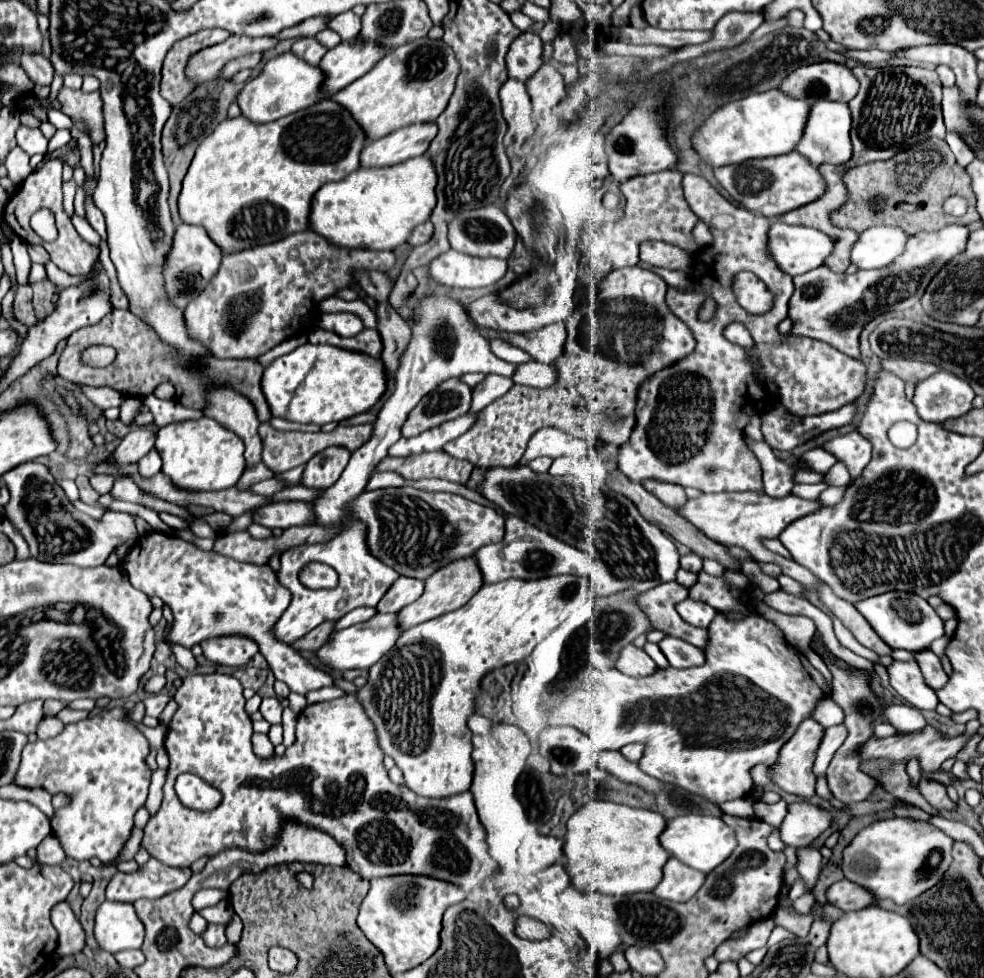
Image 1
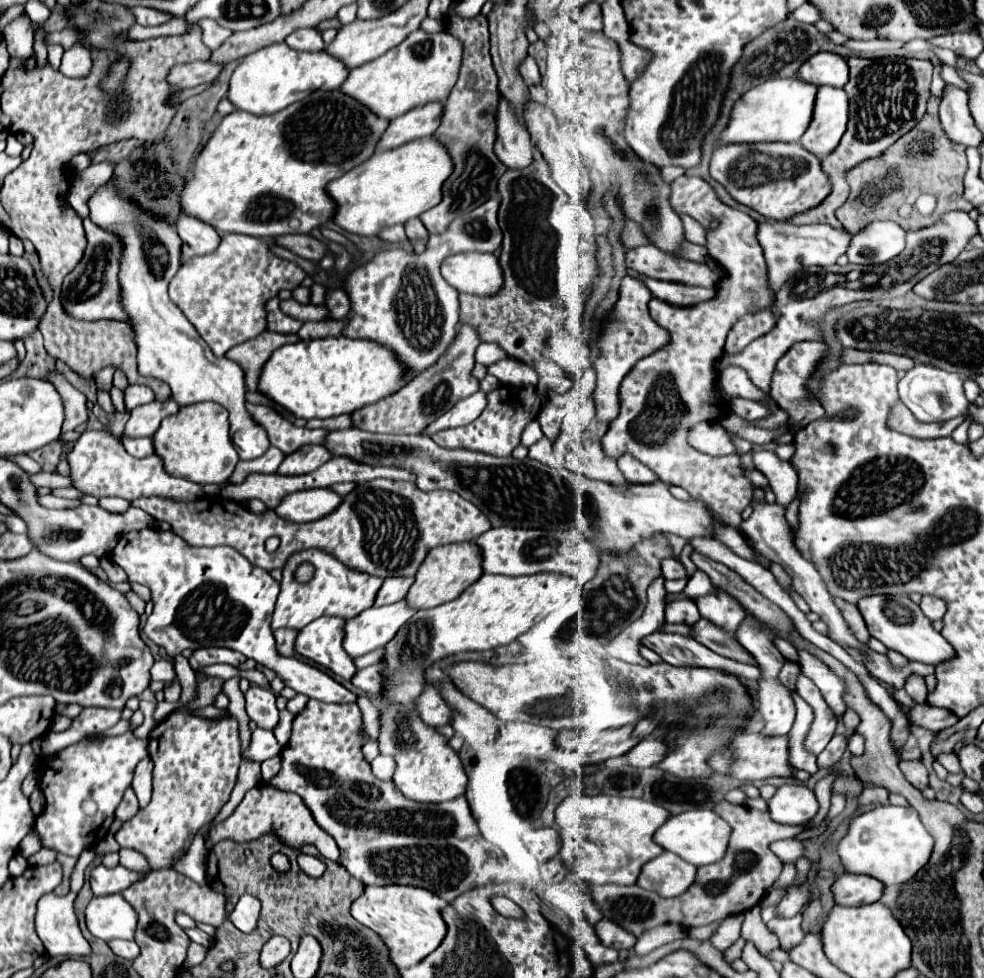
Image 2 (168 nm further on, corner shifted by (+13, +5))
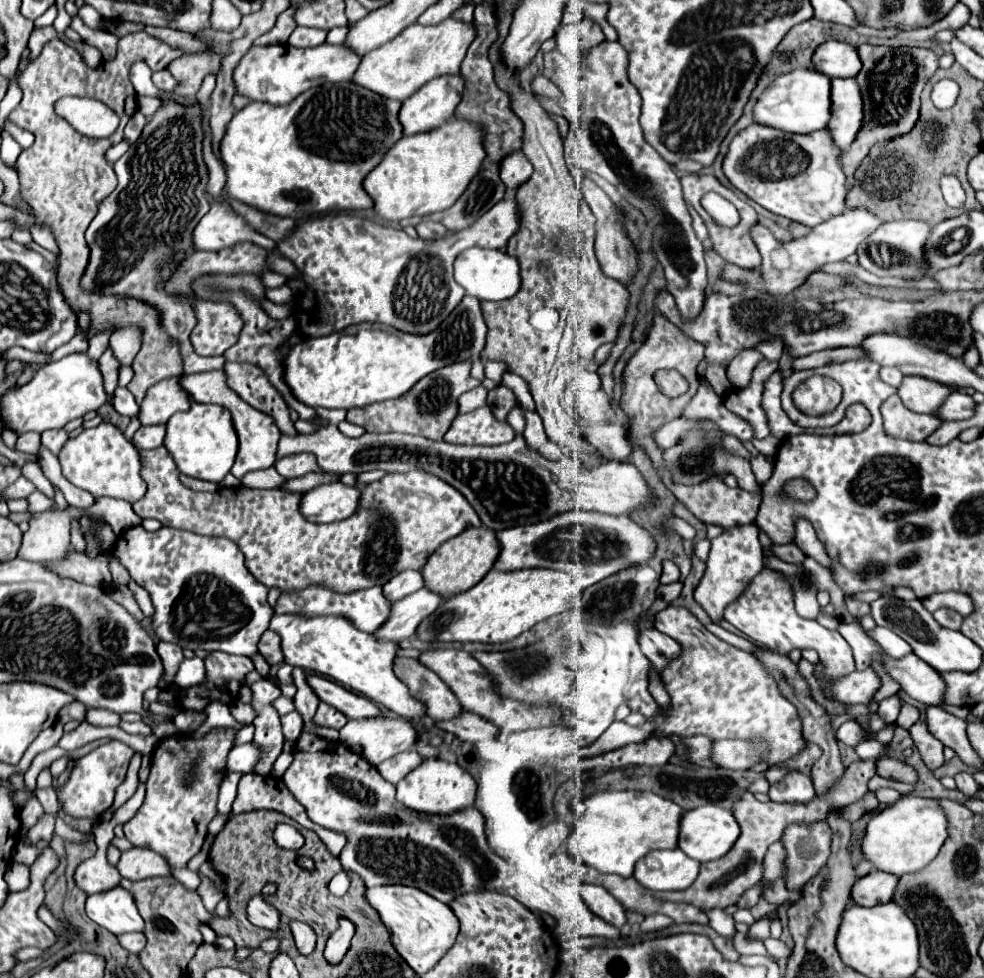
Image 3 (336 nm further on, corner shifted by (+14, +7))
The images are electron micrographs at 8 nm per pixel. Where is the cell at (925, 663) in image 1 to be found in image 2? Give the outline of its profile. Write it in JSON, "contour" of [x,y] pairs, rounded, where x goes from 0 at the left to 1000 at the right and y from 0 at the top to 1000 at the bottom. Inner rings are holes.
{"contour":[[[934,690],[924,692],[922,698],[920,698],[920,707],[922,707],[922,711],[924,711],[932,721],[940,719],[942,702],[940,702],[940,694],[938,694],[938,692],[934,692]]]}

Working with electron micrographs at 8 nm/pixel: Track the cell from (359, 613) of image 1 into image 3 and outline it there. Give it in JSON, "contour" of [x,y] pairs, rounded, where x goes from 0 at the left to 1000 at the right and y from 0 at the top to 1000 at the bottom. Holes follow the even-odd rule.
{"contour":[[[278,629],[274,635],[274,643],[287,651],[289,676],[297,682],[307,682],[311,686],[321,686],[335,694],[341,694],[346,696],[346,700],[360,704],[382,719],[388,719],[407,733],[427,735],[433,731],[431,717],[419,713],[415,709],[415,702],[404,696],[398,686],[398,676],[404,664],[402,657],[382,655],[378,653],[378,649],[364,645],[354,633],[339,629],[317,633]]]}

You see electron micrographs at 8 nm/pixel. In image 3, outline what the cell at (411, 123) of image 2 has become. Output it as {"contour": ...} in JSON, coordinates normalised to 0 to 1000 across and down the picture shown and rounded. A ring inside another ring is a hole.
{"contour":[[[445,79],[423,93],[407,111],[409,138],[433,136],[449,130],[470,101],[470,79]]]}

